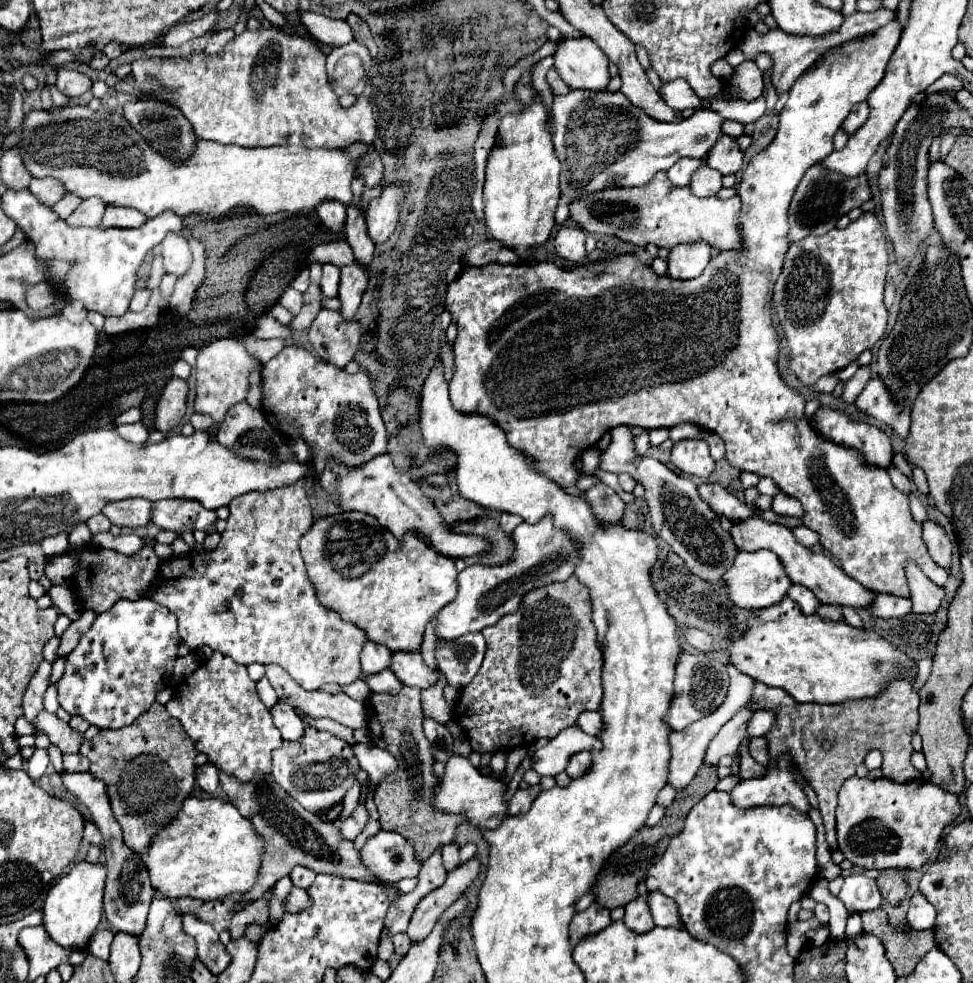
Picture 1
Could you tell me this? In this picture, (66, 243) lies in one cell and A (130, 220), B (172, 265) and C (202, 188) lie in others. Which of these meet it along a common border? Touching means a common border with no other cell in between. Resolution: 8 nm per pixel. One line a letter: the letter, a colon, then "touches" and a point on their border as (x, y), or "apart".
A: touches (122, 227)
B: touches (168, 234)
C: touches (164, 212)

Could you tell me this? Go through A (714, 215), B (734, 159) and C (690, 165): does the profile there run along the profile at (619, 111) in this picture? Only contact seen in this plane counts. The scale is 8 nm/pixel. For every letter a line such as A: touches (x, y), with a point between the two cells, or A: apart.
A: touches (613, 187)
B: touches (714, 144)
C: touches (685, 157)

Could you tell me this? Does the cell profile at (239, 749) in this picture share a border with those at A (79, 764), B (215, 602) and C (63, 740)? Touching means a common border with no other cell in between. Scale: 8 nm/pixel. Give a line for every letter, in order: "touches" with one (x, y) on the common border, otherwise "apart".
A: apart
B: touches (230, 657)
C: apart

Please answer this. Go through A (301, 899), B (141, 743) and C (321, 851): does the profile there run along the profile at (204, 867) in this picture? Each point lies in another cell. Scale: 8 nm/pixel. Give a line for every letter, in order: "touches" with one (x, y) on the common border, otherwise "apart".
A: apart
B: touches (165, 825)
C: touches (258, 835)

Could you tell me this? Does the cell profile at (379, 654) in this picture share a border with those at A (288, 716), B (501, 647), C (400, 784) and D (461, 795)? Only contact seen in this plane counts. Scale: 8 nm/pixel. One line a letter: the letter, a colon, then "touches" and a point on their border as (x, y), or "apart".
A: apart
B: apart
C: apart
D: apart

